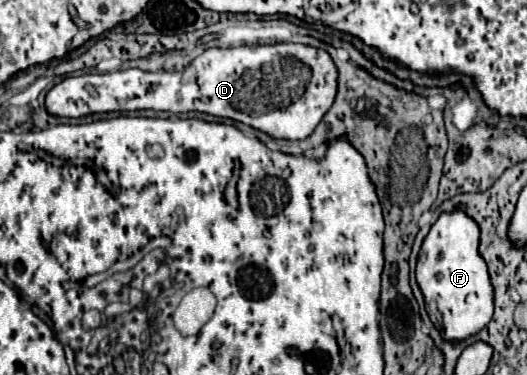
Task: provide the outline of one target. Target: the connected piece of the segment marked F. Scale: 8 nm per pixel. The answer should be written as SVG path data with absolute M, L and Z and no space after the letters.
M455 208L443 212L423 240L417 260L417 282L425 296L427 312L443 330L443 336L453 342L477 334L493 318L495 288L491 284L487 262L479 254L479 236L479 224L463 210Z

